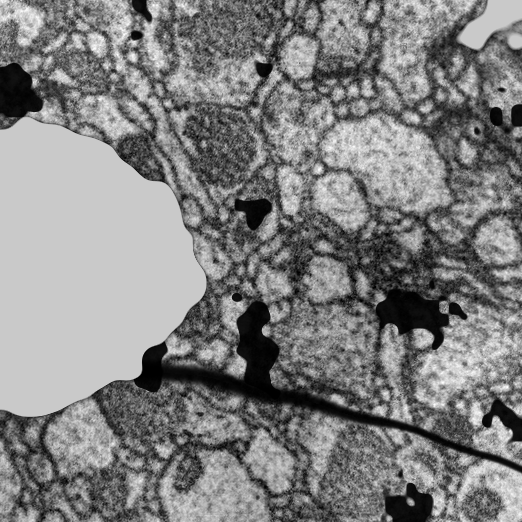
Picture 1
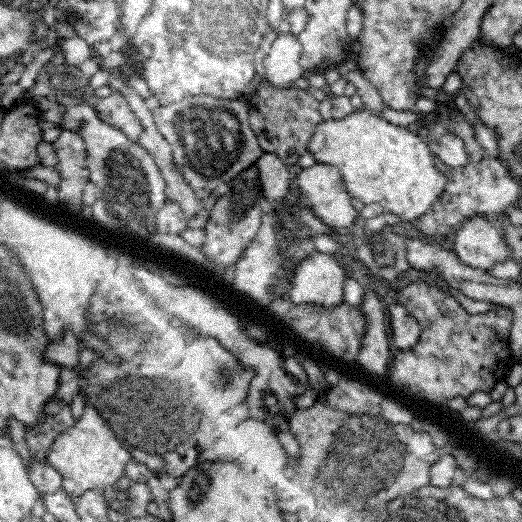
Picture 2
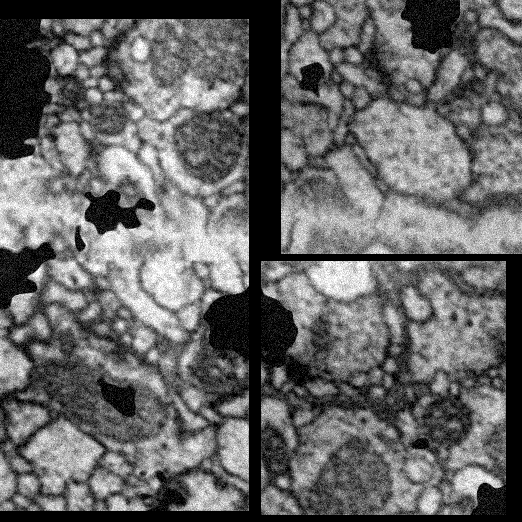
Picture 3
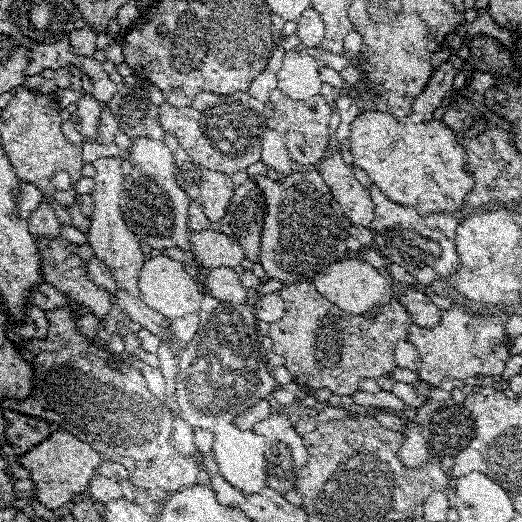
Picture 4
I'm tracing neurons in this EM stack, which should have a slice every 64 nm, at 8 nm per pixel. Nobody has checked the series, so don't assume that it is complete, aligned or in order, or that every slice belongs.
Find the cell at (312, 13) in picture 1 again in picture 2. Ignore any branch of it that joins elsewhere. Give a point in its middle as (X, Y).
(298, 20)

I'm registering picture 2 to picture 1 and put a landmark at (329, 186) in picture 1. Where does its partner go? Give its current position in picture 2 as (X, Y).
(316, 178)

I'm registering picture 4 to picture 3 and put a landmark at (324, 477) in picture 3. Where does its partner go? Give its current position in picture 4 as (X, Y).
(330, 484)

